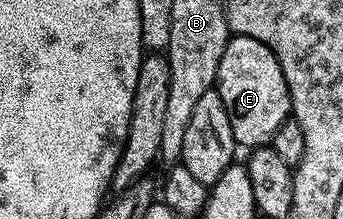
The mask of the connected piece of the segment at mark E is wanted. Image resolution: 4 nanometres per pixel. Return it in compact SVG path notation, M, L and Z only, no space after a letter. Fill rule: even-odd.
M229 35L226 50L222 50L222 62L218 62L214 87L222 98L222 106L226 106L230 130L234 130L234 138L241 149L271 145L278 126L290 118L292 99L282 66L278 66L278 58L274 53L254 38Z

